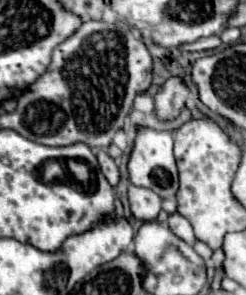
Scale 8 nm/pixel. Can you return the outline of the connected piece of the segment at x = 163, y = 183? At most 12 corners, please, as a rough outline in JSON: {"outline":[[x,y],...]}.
{"outline":[[140,128],[130,182],[162,200],[178,190],[172,132]]}

